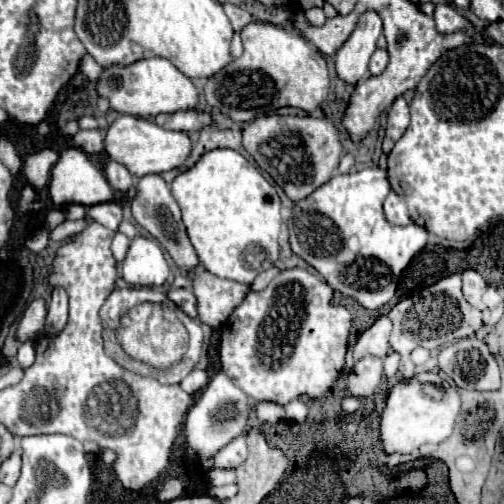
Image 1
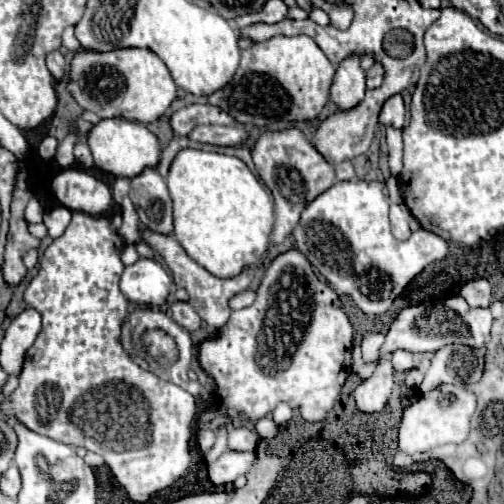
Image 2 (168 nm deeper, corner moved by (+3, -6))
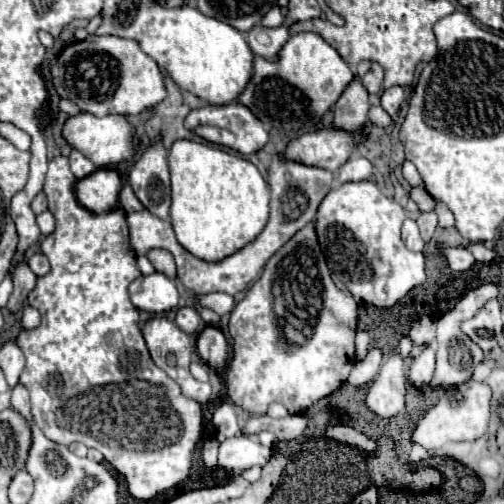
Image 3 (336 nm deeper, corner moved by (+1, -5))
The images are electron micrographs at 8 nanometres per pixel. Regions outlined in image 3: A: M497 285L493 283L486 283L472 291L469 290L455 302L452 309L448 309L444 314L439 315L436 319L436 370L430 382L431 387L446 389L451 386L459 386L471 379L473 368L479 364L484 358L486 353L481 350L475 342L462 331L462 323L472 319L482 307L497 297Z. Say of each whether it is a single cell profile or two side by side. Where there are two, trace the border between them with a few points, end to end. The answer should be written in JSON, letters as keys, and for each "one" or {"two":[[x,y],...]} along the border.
{"A":"one"}

